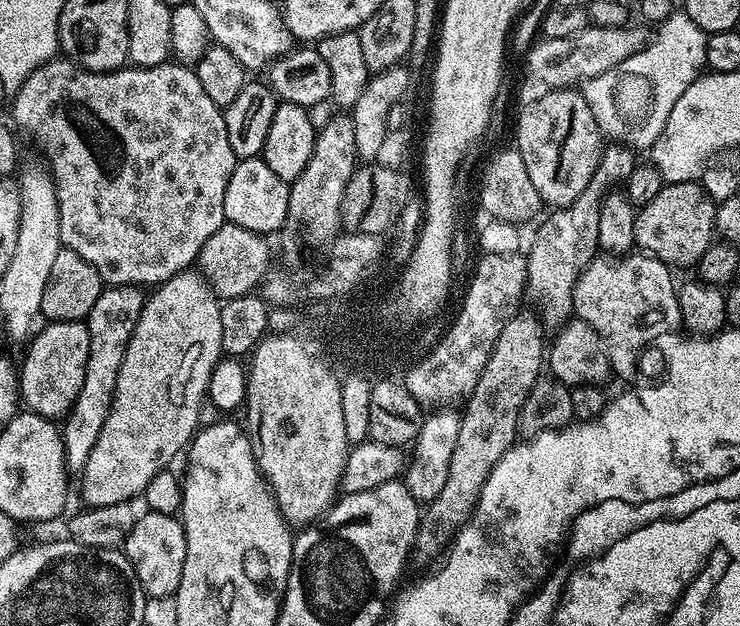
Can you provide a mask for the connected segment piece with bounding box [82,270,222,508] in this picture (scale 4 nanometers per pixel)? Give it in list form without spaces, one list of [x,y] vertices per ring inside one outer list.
[[[185,270],[172,276],[153,292],[156,293],[145,299],[138,326],[126,346],[122,370],[118,370],[118,382],[114,386],[110,414],[82,473],[83,503],[94,508],[114,506],[114,502],[126,502],[141,495],[150,478],[165,471],[171,465],[168,463],[187,449],[201,423],[200,403],[205,403],[210,374],[222,359],[221,301],[204,275],[196,270]]]

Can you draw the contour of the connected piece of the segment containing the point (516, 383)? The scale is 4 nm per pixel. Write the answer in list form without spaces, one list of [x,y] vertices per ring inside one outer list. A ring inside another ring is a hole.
[[[517,311],[502,326],[494,342],[494,350],[462,408],[458,442],[450,457],[450,474],[442,494],[423,509],[420,530],[416,533],[415,551],[432,556],[445,547],[446,541],[472,514],[481,486],[490,470],[512,449],[518,440],[518,418],[530,390],[541,379],[546,364],[546,329],[539,315]],[[541,368],[541,372],[540,372]],[[445,539],[445,540],[444,540]]]

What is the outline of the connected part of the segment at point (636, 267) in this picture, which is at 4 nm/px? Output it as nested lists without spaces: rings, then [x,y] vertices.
[[[598,254],[580,273],[572,295],[572,311],[575,319],[594,326],[594,330],[606,341],[608,367],[622,379],[628,380],[636,372],[640,351],[651,340],[681,327],[676,290],[677,281],[672,281],[673,269],[655,256],[647,254]]]

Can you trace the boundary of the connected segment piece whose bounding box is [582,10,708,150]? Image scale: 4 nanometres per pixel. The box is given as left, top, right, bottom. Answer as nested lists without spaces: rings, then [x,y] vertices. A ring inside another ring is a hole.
[[[683,10],[673,11],[655,30],[657,32],[653,36],[651,33],[644,47],[626,58],[626,62],[614,66],[614,70],[606,70],[606,74],[598,74],[598,78],[584,81],[582,85],[601,133],[637,150],[651,149],[653,142],[664,132],[674,102],[686,94],[686,86],[693,84],[706,68],[708,36],[694,26]]]

